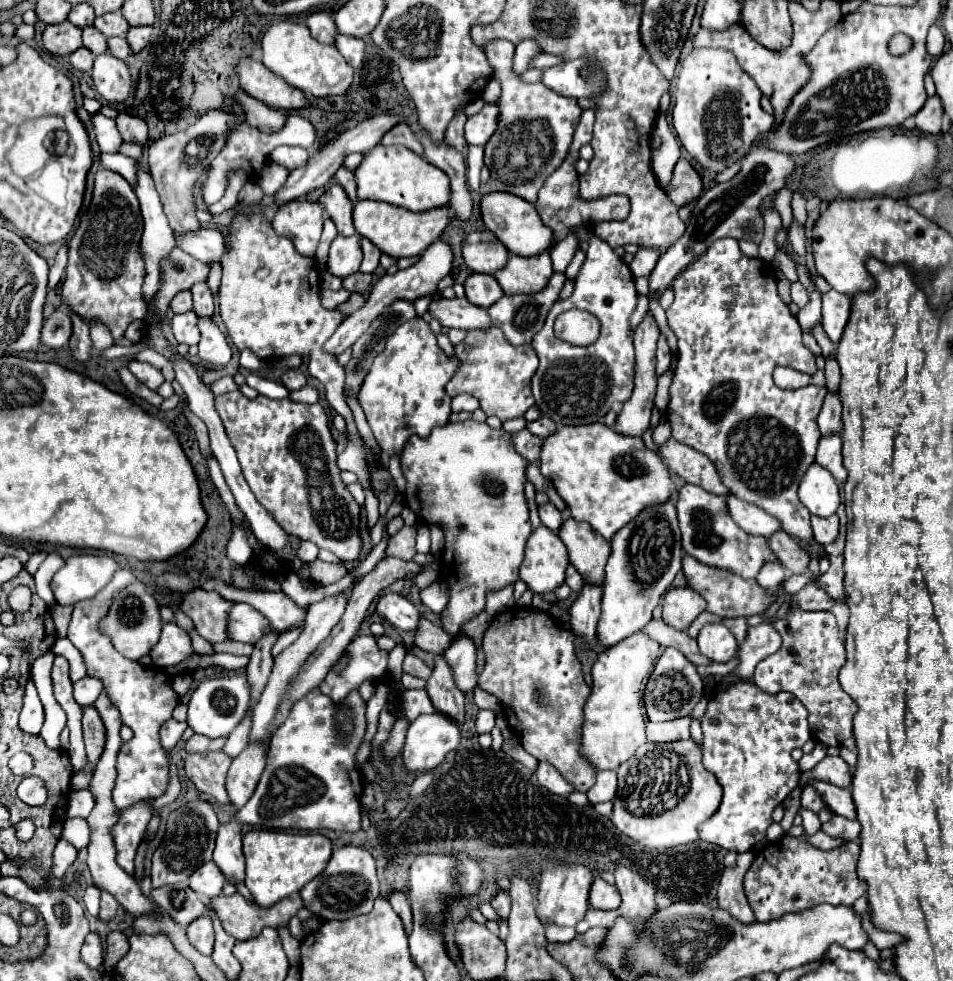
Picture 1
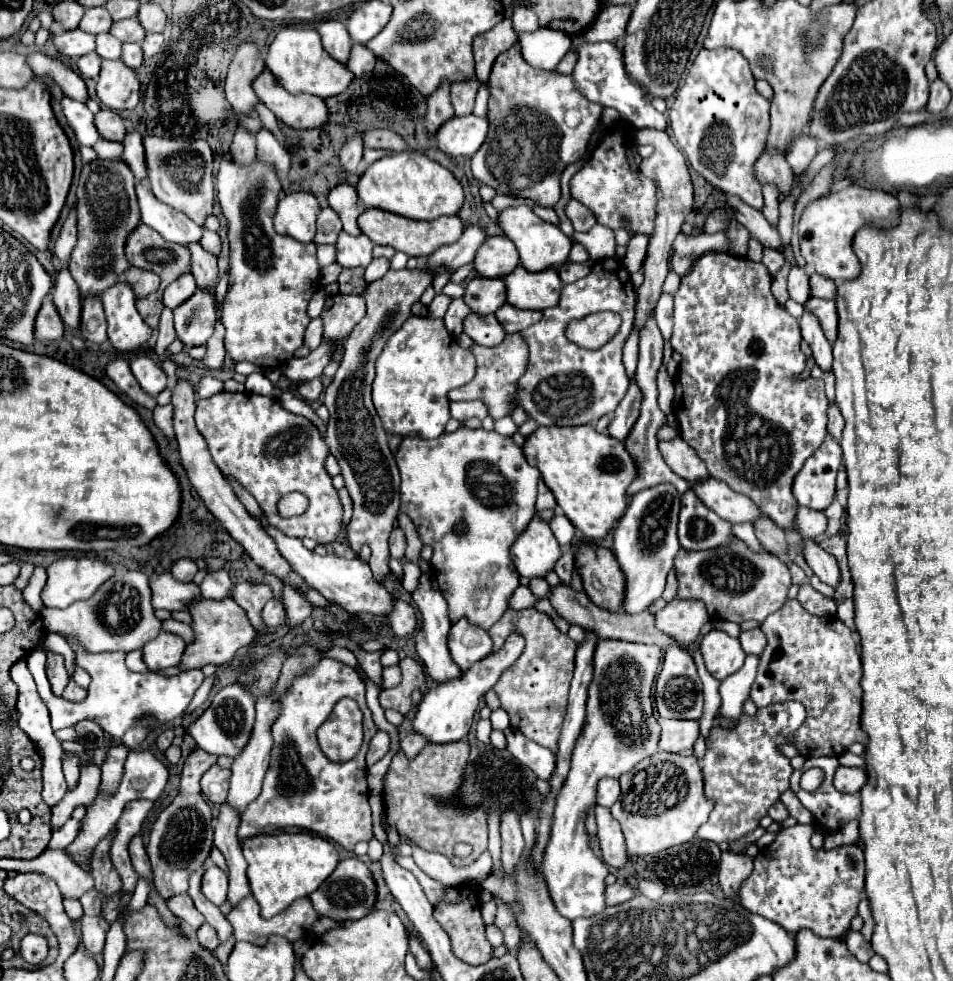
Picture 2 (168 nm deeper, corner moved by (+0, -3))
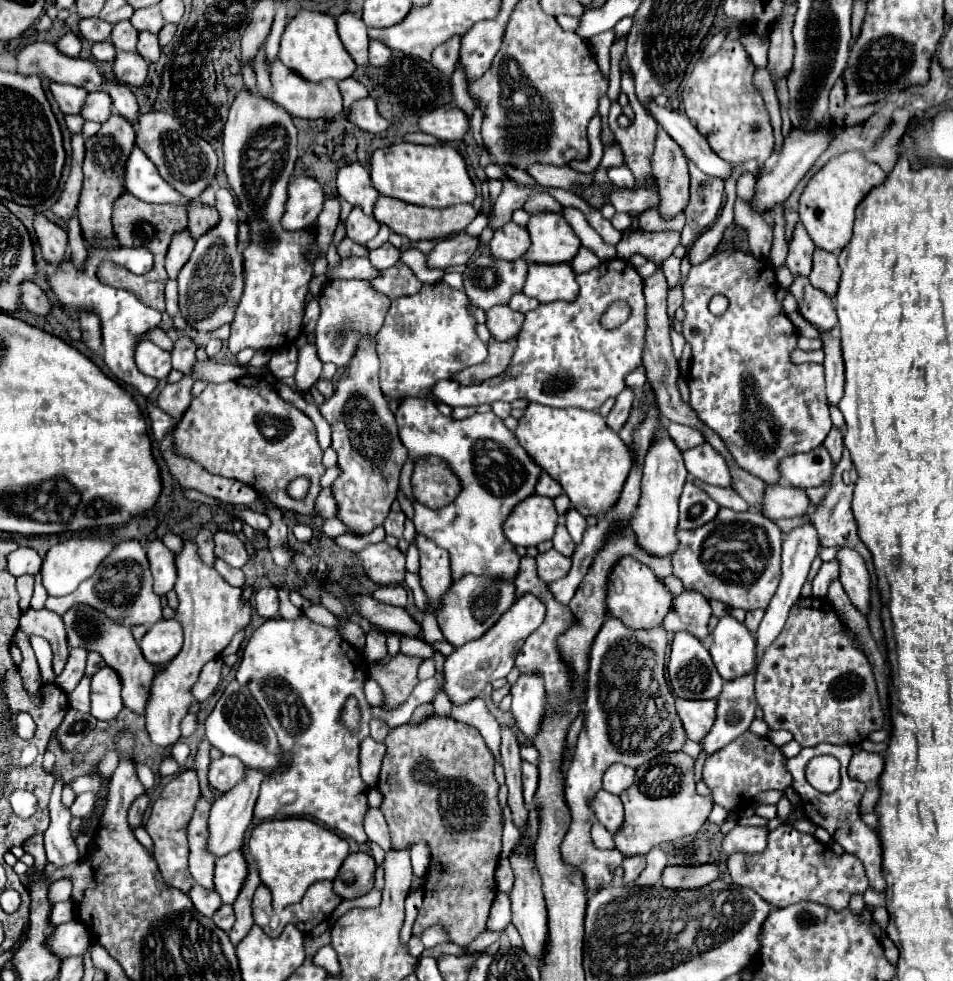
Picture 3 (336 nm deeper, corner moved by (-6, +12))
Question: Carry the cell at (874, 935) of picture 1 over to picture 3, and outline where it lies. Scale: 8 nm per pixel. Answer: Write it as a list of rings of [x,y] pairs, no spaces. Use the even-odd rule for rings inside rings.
[[[819,744],[819,746],[811,746],[811,748],[803,748],[797,756],[789,758],[785,762],[785,768],[793,774],[793,782],[791,782],[791,788],[799,794],[801,798],[801,806],[803,806],[803,812],[805,816],[815,822],[815,826],[819,828],[825,828],[831,838],[843,846],[843,850],[847,854],[853,854],[857,856],[861,862],[863,862],[863,868],[867,872],[867,878],[869,878],[869,886],[873,886],[875,890],[885,890],[885,880],[883,880],[883,870],[881,870],[881,840],[879,840],[879,834],[877,830],[873,828],[867,828],[865,822],[861,820],[861,812],[859,812],[859,804],[861,804],[861,798],[867,790],[867,786],[859,780],[853,780],[849,778],[847,774],[847,764],[853,756],[853,750],[851,746],[833,746],[833,744]],[[821,754],[831,754],[835,756],[839,762],[841,762],[841,786],[837,792],[833,794],[821,794],[817,792],[807,780],[805,780],[805,766],[809,764],[811,758],[815,756],[821,756]]]

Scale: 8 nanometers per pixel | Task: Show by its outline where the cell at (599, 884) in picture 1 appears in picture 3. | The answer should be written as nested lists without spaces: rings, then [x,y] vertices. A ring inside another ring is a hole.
[[[629,856],[629,858],[625,858],[623,860],[623,870],[625,870],[623,882],[625,884],[633,882],[645,870],[645,856]]]

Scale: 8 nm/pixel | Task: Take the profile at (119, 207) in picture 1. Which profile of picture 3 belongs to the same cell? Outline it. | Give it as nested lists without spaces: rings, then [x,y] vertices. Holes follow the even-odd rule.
[[[111,114],[107,122],[101,124],[99,132],[85,140],[85,162],[83,162],[83,188],[77,204],[77,216],[83,228],[85,240],[99,246],[117,246],[119,242],[111,230],[111,210],[113,200],[123,192],[125,162],[135,146],[135,128],[129,120],[123,120],[119,114]]]

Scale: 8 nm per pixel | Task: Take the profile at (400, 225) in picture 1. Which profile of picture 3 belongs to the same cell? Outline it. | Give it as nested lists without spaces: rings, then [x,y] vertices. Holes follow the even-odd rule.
[[[379,196],[373,216],[377,218],[377,222],[387,224],[391,228],[391,232],[395,232],[399,236],[407,236],[409,240],[415,242],[415,240],[437,240],[437,238],[445,238],[445,236],[465,230],[469,226],[469,222],[477,216],[477,210],[471,204],[457,204],[457,206],[449,206],[449,208],[423,208],[423,206],[407,204],[403,200]]]

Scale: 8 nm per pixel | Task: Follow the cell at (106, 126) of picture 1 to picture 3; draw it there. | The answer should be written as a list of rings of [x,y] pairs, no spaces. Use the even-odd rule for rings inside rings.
[[[51,82],[51,94],[53,94],[55,102],[59,104],[61,112],[65,112],[65,114],[79,114],[83,100],[87,96],[87,92],[83,88],[55,84],[55,82]]]

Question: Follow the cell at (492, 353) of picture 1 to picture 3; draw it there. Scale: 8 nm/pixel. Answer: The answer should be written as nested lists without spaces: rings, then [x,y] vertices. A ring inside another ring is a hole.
[[[491,338],[487,360],[483,360],[483,364],[477,364],[475,368],[465,368],[463,372],[457,372],[453,378],[459,380],[461,384],[479,384],[487,378],[503,374],[515,352],[515,346],[517,346],[515,338],[507,342],[497,342],[495,338]]]

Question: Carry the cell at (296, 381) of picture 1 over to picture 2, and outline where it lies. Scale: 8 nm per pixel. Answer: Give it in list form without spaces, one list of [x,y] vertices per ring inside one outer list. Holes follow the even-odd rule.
[[[311,379],[311,381],[305,381],[305,383],[297,383],[297,389],[301,393],[303,399],[307,401],[315,401],[319,395],[321,395],[321,381],[319,379]]]

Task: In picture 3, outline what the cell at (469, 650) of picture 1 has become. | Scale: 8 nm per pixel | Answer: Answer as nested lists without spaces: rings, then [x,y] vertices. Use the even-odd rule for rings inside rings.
[[[463,576],[459,580],[453,580],[451,588],[445,592],[437,620],[443,630],[443,636],[453,646],[463,646],[467,640],[479,638],[483,632],[499,620],[503,612],[515,602],[515,580],[503,580],[503,578],[491,578],[491,576]]]

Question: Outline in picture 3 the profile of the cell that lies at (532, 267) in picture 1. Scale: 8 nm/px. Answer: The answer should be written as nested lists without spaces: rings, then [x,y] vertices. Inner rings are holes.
[[[529,264],[529,274],[527,274],[527,282],[523,288],[523,294],[537,298],[541,304],[549,304],[549,302],[571,302],[579,296],[579,284],[575,280],[575,272],[569,264]]]

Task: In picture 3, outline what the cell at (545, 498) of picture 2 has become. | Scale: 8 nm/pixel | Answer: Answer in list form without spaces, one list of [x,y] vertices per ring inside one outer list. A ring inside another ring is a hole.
[[[541,472],[541,478],[539,478],[539,482],[537,482],[535,492],[539,492],[541,496],[557,498],[563,490],[559,488],[559,484],[555,484],[555,480],[551,480],[551,476],[547,476],[547,472]]]

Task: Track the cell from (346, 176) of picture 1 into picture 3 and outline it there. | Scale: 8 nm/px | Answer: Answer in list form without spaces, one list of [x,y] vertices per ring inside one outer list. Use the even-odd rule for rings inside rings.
[[[353,76],[347,78],[347,80],[341,80],[341,82],[339,82],[339,90],[341,90],[341,94],[343,94],[345,114],[349,112],[349,106],[351,106],[355,100],[361,100],[361,98],[367,96],[367,88],[365,88],[359,80],[355,80]]]

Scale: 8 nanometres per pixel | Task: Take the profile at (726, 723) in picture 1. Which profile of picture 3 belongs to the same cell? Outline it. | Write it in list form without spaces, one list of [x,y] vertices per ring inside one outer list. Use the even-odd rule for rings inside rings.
[[[747,732],[745,736],[705,760],[703,782],[713,792],[713,802],[721,804],[725,810],[731,812],[741,810],[745,804],[751,804],[759,792],[789,788],[791,774],[787,772],[785,758],[777,746],[773,746],[767,738],[759,738]]]

